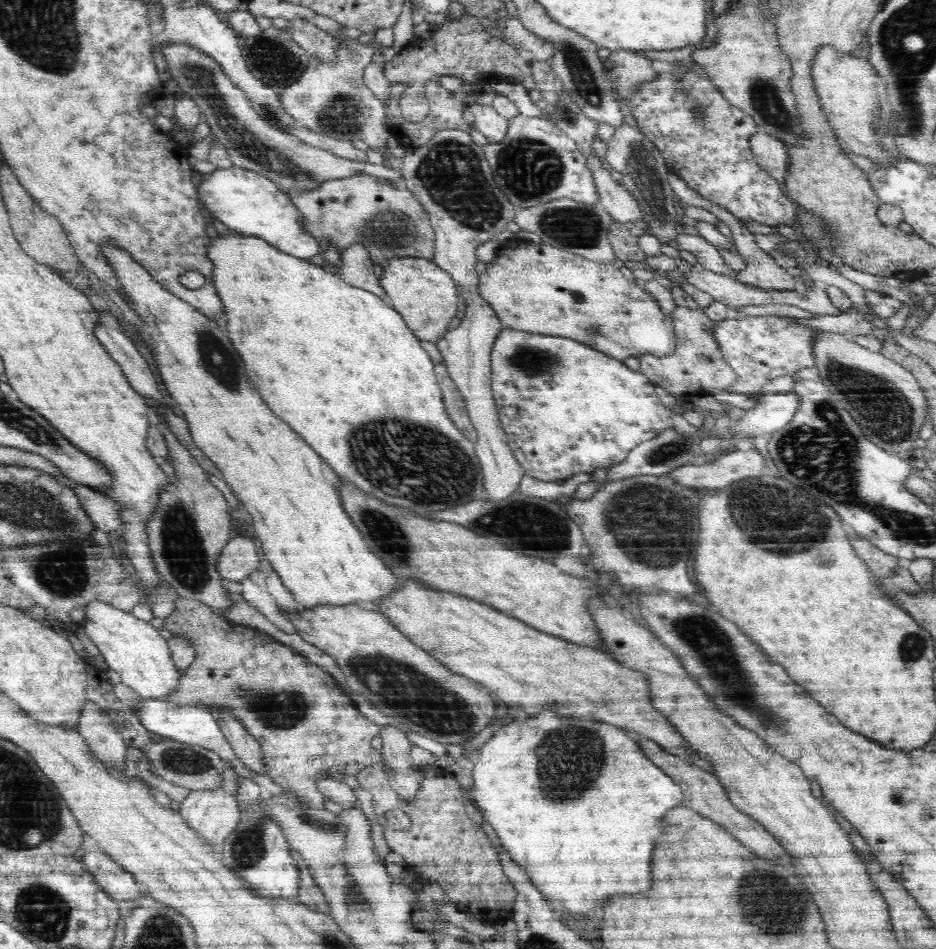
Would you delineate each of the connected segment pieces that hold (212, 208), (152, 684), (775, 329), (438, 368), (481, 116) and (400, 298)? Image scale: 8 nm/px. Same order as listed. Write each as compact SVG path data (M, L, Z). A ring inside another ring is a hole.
M233 166L204 175L197 188L197 198L218 222L236 232L236 235L252 235L279 247L296 258L317 258L320 240L304 228L303 214L292 203L291 196L276 187L275 182L255 171Z
M99 599L86 603L84 609L92 620L92 624L86 626L85 632L98 644L109 669L120 675L124 685L137 692L138 696L148 699L162 699L172 692L178 692L184 673L175 668L166 638L162 638L149 622L142 622L132 612L118 610Z
M852 306L847 313L839 316L817 316L813 319L795 319L793 317L759 316L730 317L715 321L711 330L722 356L737 374L734 384L726 390L747 396L762 395L762 388L770 380L786 374L794 374L802 368L812 368L814 364L814 342L818 332L838 333L855 337L868 335L872 330L870 322L862 316L866 312Z
M443 362L435 364L435 375L442 391L442 400L448 416L467 440L475 444L477 442L477 432L469 418L469 412L461 392L451 379L447 366Z
M474 94L467 98L465 104L475 116L474 128L482 132L490 144L504 140L508 132L508 119L500 116L492 104L479 105Z
M394 258L384 267L379 277L389 304L402 315L408 328L420 339L436 344L448 332L450 320L458 311L458 291L452 277L433 261L425 258Z

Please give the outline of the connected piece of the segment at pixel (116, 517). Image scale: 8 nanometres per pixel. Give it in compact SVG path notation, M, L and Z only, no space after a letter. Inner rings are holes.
M79 485L71 489L78 495L79 502L82 503L83 509L87 511L96 529L109 533L123 525L121 506L112 498L87 485Z

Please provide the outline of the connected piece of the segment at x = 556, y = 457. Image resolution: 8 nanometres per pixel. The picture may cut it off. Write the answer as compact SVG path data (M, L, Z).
M502 329L491 350L491 389L493 399L497 408L501 427L508 437L509 448L514 453L516 460L520 463L524 474L543 480L544 482L555 482L556 480L568 479L579 472L592 473L598 468L609 468L626 460L628 453L638 447L641 443L655 439L664 430L670 427L671 411L664 407L656 395L656 390L649 378L639 370L635 371L626 366L622 361L616 360L601 353L600 351L586 346L578 341L566 337L536 334L514 330Z

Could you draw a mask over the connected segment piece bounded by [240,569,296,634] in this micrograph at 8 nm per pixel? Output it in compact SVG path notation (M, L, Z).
M261 569L252 572L248 578L240 580L243 588L242 596L250 606L258 609L274 626L292 634L296 632L295 626L292 626L292 623L280 613L276 599L268 591L266 577L267 573Z

